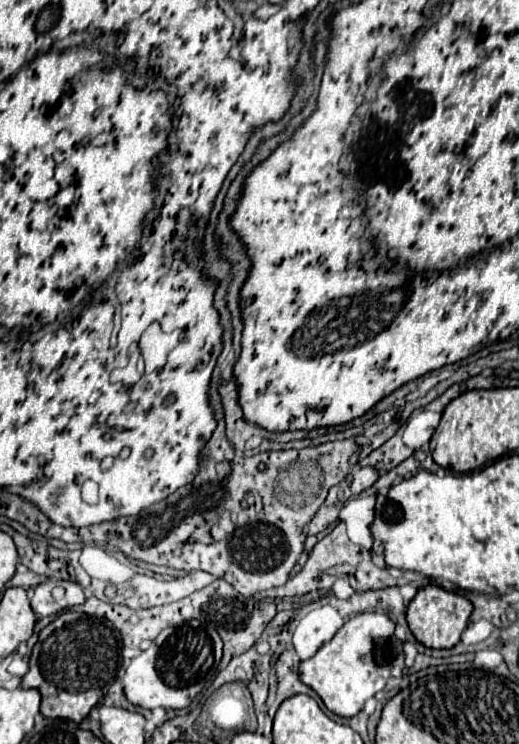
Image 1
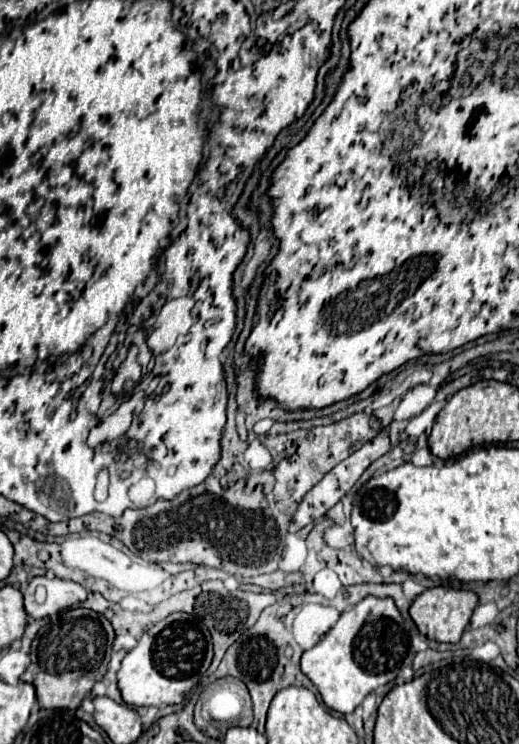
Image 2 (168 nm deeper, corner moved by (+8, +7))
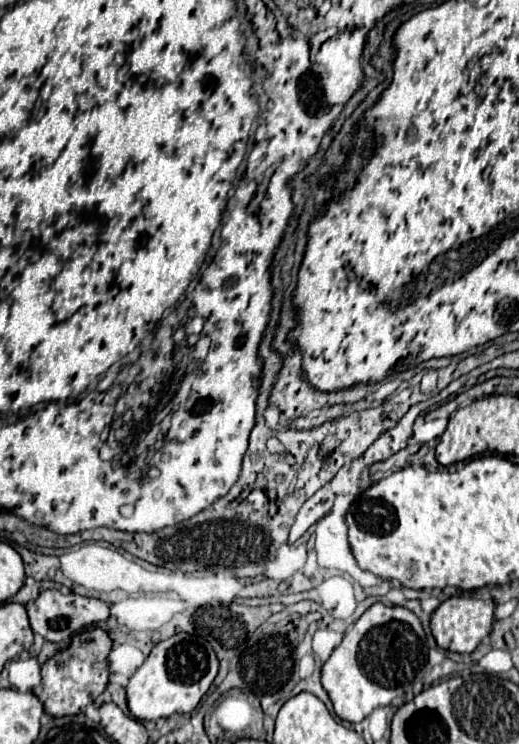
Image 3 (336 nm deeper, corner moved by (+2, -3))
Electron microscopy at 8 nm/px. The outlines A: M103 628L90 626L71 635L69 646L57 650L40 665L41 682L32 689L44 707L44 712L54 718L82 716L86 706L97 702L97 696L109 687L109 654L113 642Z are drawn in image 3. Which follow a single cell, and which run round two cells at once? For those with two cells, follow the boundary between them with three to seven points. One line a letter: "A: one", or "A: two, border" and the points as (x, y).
A: one

